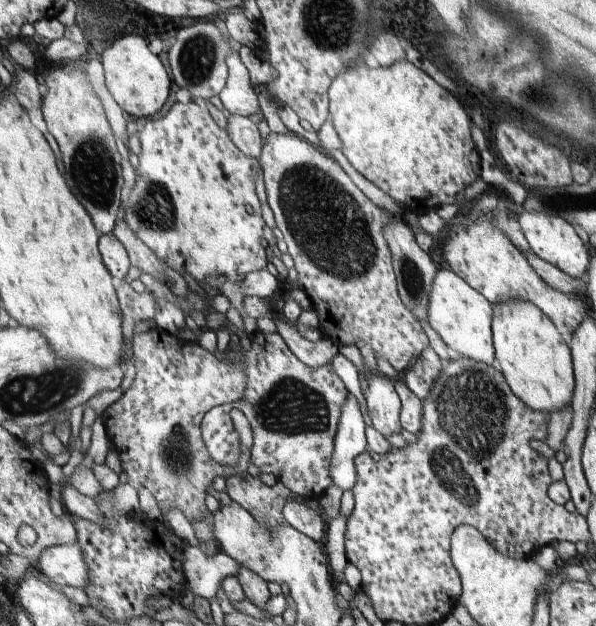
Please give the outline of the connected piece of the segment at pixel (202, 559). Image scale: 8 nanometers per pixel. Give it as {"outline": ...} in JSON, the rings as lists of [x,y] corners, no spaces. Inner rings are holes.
{"outline":[[[186,544],[184,547],[186,561],[182,563],[185,570],[187,587],[194,595],[207,599],[217,595],[222,579],[238,575],[240,565],[227,553],[219,552],[210,556],[198,546]]]}

